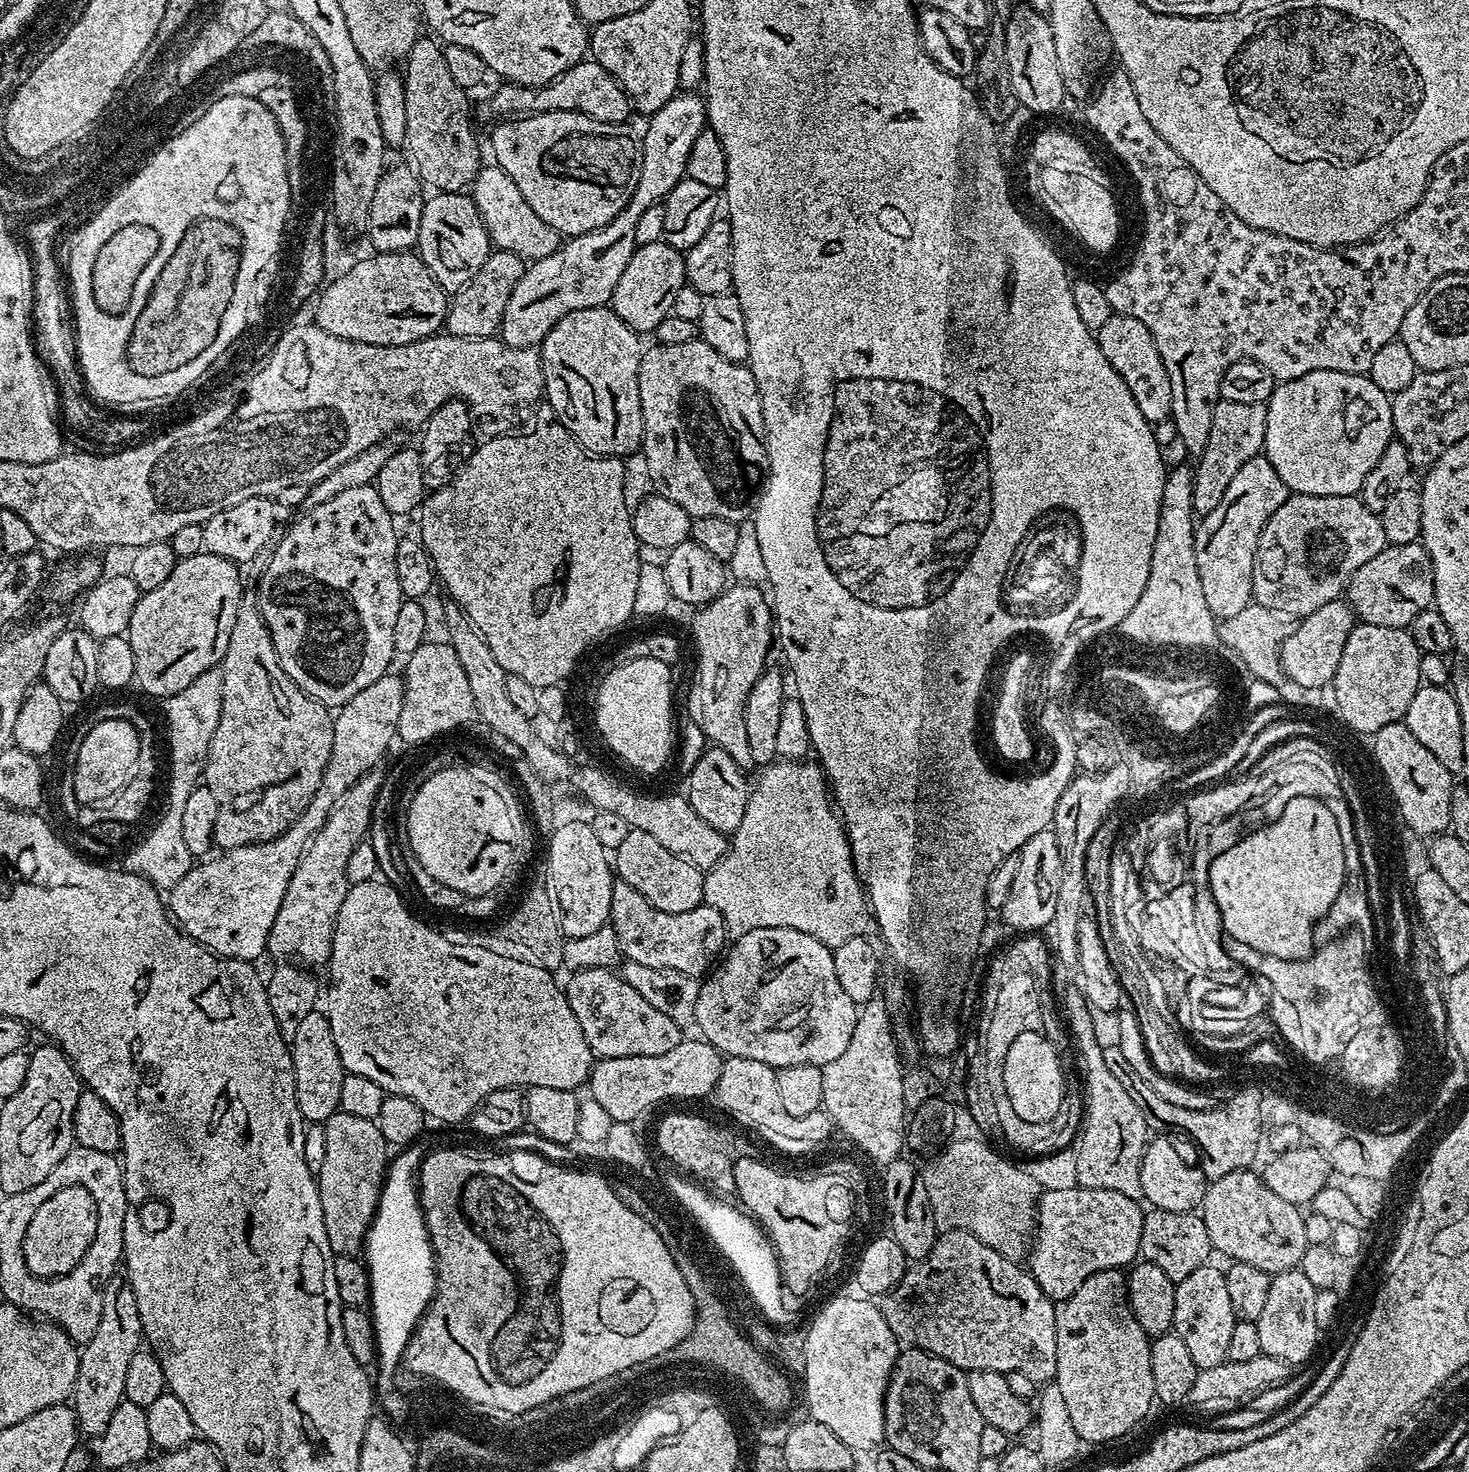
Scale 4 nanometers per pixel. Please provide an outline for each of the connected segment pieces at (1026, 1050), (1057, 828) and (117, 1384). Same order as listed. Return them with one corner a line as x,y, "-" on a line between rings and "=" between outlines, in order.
1025,1030
1018,1034
1004,1059
1006,1104
1012,1107
1013,1114
1020,1119
1017,1121
1025,1125
1054,1118
1054,1114
1058,1114
1058,1106
1062,1106
1066,1098
1064,1068
1060,1065
1060,1056
1055,1046
1040,1035
1044,1034
1036,1030
=
1112,772
1102,778
1079,773
1074,776
1058,798
1055,804
1052,823
1050,825
1055,834
1061,867
1058,872
1057,905
1054,908
1054,918
1042,929
1045,943
1053,955
1058,954
1060,964
1067,969
1078,967
1079,952
1077,944
1078,922
1084,915
1086,906
1087,886
1085,872
1085,852
1094,836
1094,830
1101,825
1103,819
1109,817
1110,808
1120,802
1120,794
1126,790
1126,776
1122,772
=
123,1275
112,1276
104,1288
102,1319
98,1321
98,1330
94,1330
94,1338
83,1345
80,1353
78,1378
70,1397
70,1407
76,1414
76,1427
81,1437
98,1438
106,1434
106,1426
110,1426
114,1410
118,1410
125,1400
126,1369
134,1359
134,1354
141,1351
143,1334
138,1298
134,1298
132,1285

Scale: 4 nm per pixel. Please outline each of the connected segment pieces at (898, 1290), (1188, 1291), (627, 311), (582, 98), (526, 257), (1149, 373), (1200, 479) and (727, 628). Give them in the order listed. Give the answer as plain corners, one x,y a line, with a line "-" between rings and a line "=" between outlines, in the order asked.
950,1228
937,1235
927,1257
915,1261
899,1282
881,1297
878,1307
887,1326
905,1345
920,1348
931,1356
940,1356
954,1366
977,1372
1017,1372
1026,1374
1037,1386
1056,1379
1057,1305
1038,1286
1027,1267
998,1254
986,1242
961,1228
=
1209,1262
1198,1266
1198,1270
1177,1283
1174,1294
1172,1327
1176,1336
1186,1342
1190,1358
1194,1358
1197,1369
1218,1366
1227,1360
1226,1349
1230,1346
1230,1338
1234,1335
1234,1326
1238,1319
1234,1306
1230,1306
1225,1269
1215,1268
1214,1264
=
663,239
642,244
637,247
630,262
626,262
626,270
622,270
618,286
614,286
610,307
618,314
618,318
622,318
622,322
626,322
626,326
641,334
652,334
658,322
671,313
674,294
678,294
685,283
684,252
681,249
665,244
=
585,58
558,78
539,86
521,86
508,82
496,92
496,108
504,114
535,114
538,112
581,112
583,116
594,118
607,124
625,123
628,115
633,115
632,101
622,90
622,86
600,63
=
481,167
470,185
471,198
480,211
489,240
497,249
510,250
525,262
541,260
554,254
554,250
558,250
562,243
560,233
555,232
546,222
542,222
542,218
538,218
534,210
530,210
530,202
522,198
522,190
514,186
514,178
510,178
510,174
506,174
504,168
491,167
=
1113,312
1110,318
1106,318
1106,323
1102,327
1095,329
1094,335
1106,362
1110,362
1110,366
1114,366
1114,370
1118,370
1118,378
1122,378
1122,382
1126,382
1130,394
1134,397
1134,403
1138,405
1138,410
1142,410
1142,418
1146,418
1148,423
1153,426
1159,426
1163,420
1165,423
1172,414
1170,374
1166,374
1162,354
1158,354
1158,346
1154,346
1154,337
1151,336
1150,330
1146,330
1146,325
1138,322
1138,318
1130,318
1130,314
=
1217,400
1210,418
1210,438
1206,438
1206,450
1202,450
1194,464
1194,513
1197,517
1210,514
1210,510
1222,502
1234,474
1238,474
1238,470
1242,470
1250,458
1263,453
1265,436
1265,405
1246,406
1246,402
=
725,598
712,601
710,607
704,606
692,620
692,644
696,647
696,673
692,676
692,685
688,688
687,719
698,722
698,730
702,730
705,741
709,745
726,750
738,766
748,770
753,767
750,758
750,745
746,739
746,726
744,725
744,711
746,700
750,698
750,690
754,690
754,682
766,670
764,664
768,660
768,651
774,648
774,612
771,607
756,604
752,608
752,624
736,624
732,615
736,608

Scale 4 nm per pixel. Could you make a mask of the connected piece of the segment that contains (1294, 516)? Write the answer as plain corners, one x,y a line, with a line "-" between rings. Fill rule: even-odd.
1299,494
1289,495
1286,502
1282,502
1282,506
1278,506
1278,510
1274,510
1274,514
1270,514
1270,518
1266,522
1266,526
1260,535
1258,542
1258,550
1254,558
1254,578
1252,579
1252,599
1255,603
1268,607
1270,610
1278,611
1283,616
1296,616
1303,618
1314,614
1314,610
1318,610
1322,606
1326,606
1326,602
1341,599
1342,593
1345,591
1348,577
1354,574
1354,570
1358,570
1358,566
1362,566
1365,562
1370,562
1370,558
1374,558
1382,549
1389,547
1386,538
1386,530
1382,530
1382,522
1379,515
1372,512
1368,507
1360,501
1359,495
1355,496
1302,496

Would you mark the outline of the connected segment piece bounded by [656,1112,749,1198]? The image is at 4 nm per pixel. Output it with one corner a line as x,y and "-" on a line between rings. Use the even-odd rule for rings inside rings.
676,1112
660,1124
656,1132
656,1144
660,1152
672,1164
677,1164
684,1172
693,1176
693,1181
707,1186
721,1197
731,1197
734,1192
732,1167
740,1161
741,1156
749,1151
748,1144
739,1140
733,1129
719,1128
712,1120
704,1116
691,1116
688,1112

